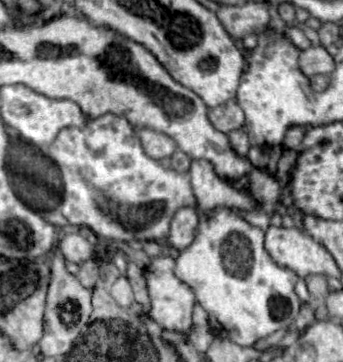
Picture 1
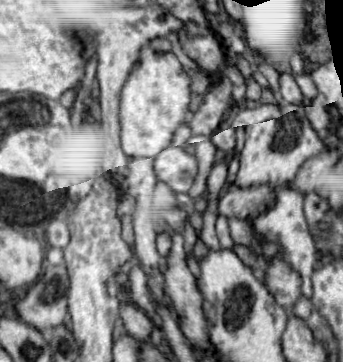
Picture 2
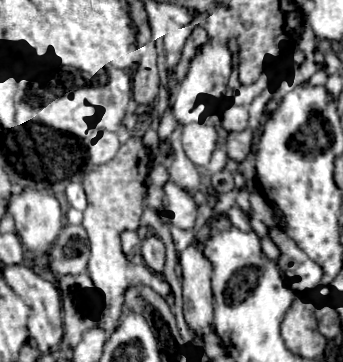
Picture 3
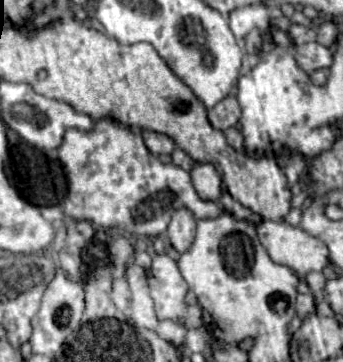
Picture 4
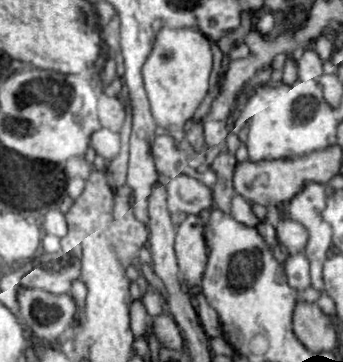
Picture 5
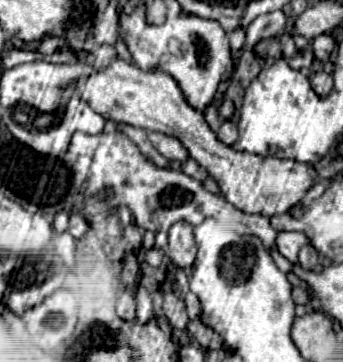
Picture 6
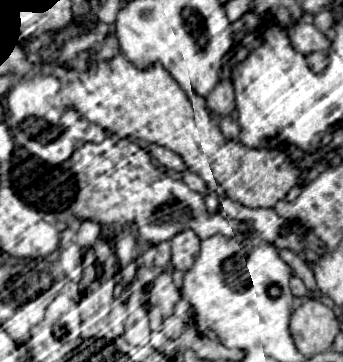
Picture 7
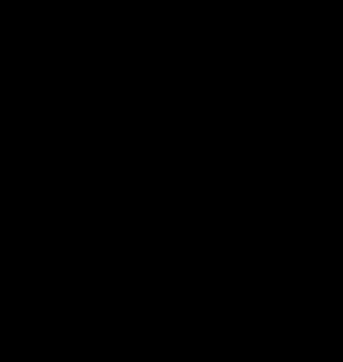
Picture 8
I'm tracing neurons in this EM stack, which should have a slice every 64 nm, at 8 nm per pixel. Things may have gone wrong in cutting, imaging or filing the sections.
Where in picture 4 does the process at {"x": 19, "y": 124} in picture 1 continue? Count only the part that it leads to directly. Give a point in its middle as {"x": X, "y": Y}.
{"x": 42, "y": 122}

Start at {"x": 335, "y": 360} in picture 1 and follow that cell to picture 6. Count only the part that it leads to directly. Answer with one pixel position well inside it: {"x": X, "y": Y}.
{"x": 315, "y": 337}

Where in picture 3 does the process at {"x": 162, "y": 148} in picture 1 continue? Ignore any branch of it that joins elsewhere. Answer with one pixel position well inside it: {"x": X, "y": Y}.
{"x": 198, "y": 139}

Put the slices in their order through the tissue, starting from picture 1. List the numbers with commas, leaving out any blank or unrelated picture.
1, 4, 7, 6, 5, 2, 3

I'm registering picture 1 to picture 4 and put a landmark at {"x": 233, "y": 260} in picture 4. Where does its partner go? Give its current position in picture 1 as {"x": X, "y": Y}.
{"x": 234, "y": 265}

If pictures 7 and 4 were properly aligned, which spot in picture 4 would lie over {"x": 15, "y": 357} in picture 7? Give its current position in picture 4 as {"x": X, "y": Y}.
{"x": 11, "y": 346}

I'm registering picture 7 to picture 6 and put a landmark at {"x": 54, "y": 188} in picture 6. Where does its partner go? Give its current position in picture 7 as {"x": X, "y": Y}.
{"x": 61, "y": 195}

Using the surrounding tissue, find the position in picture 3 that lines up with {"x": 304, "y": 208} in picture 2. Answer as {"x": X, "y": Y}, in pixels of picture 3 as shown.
{"x": 340, "y": 212}

